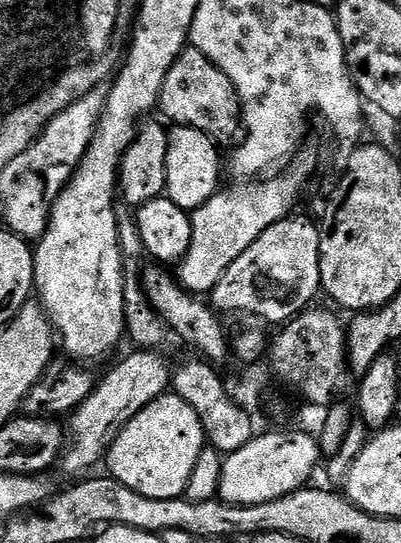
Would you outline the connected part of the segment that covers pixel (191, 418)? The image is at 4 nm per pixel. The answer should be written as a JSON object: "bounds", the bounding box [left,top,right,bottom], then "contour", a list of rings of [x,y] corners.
{"bounds":[107,394,206,498],"contour":[[[175,394],[159,396],[150,402],[116,436],[108,450],[107,471],[113,480],[146,494],[146,498],[174,498],[188,491],[190,470],[198,462],[198,454],[206,447],[206,437],[198,414]]]}

